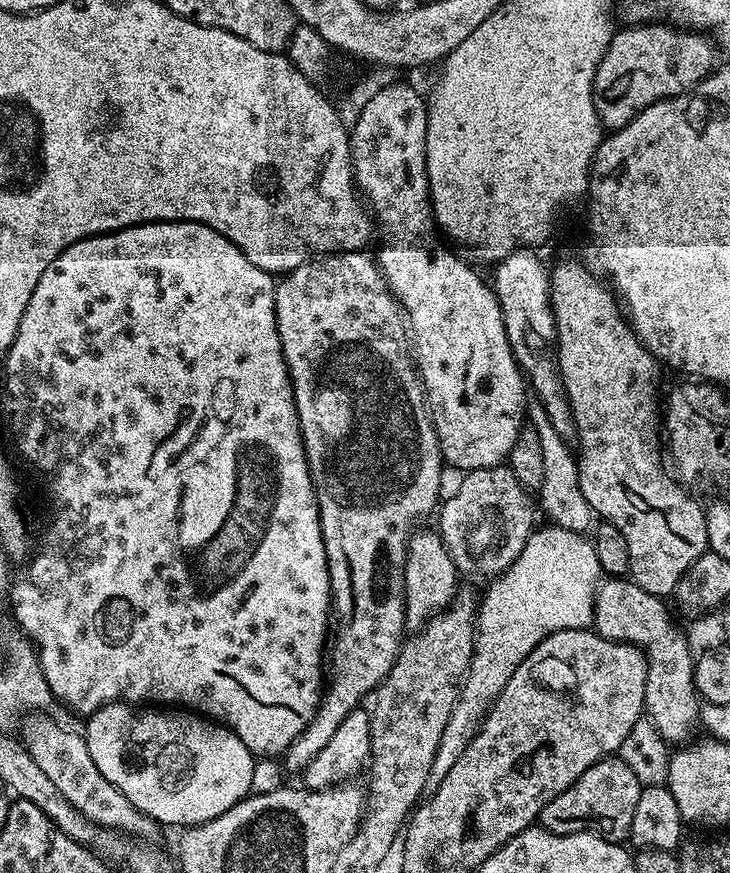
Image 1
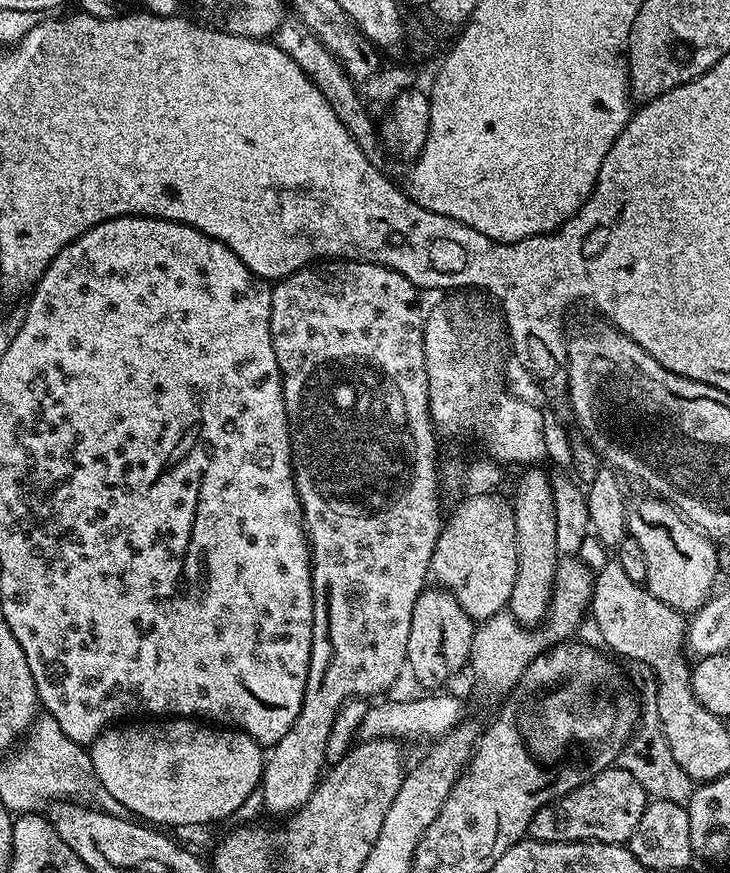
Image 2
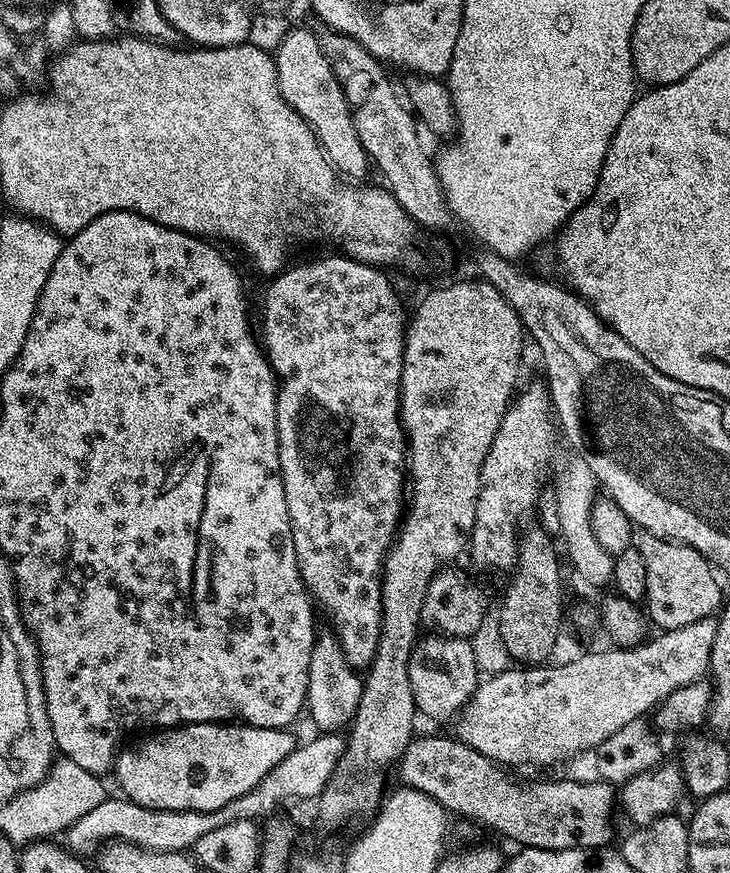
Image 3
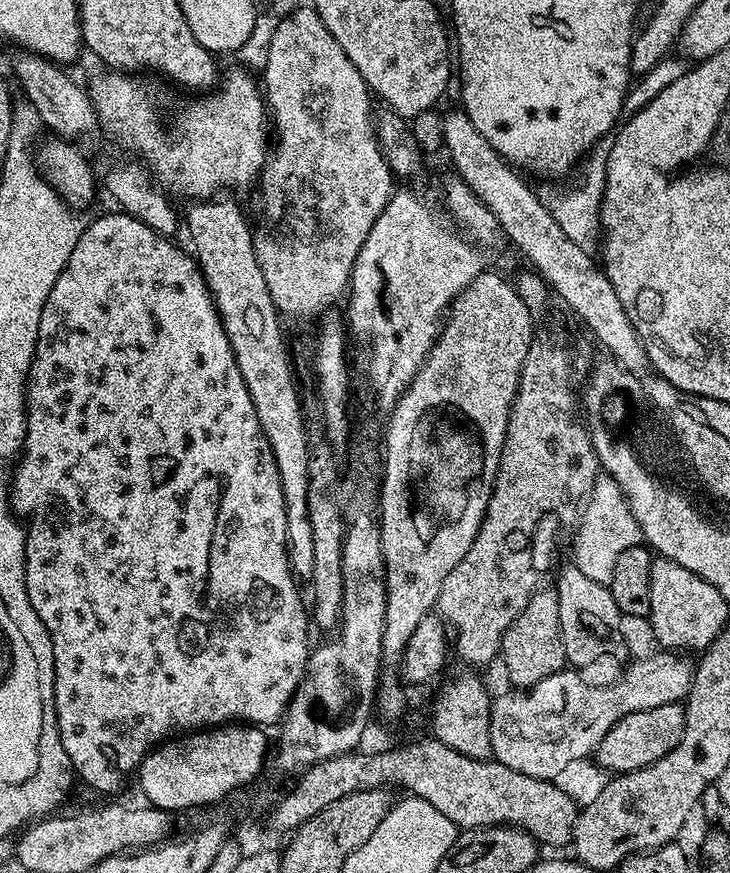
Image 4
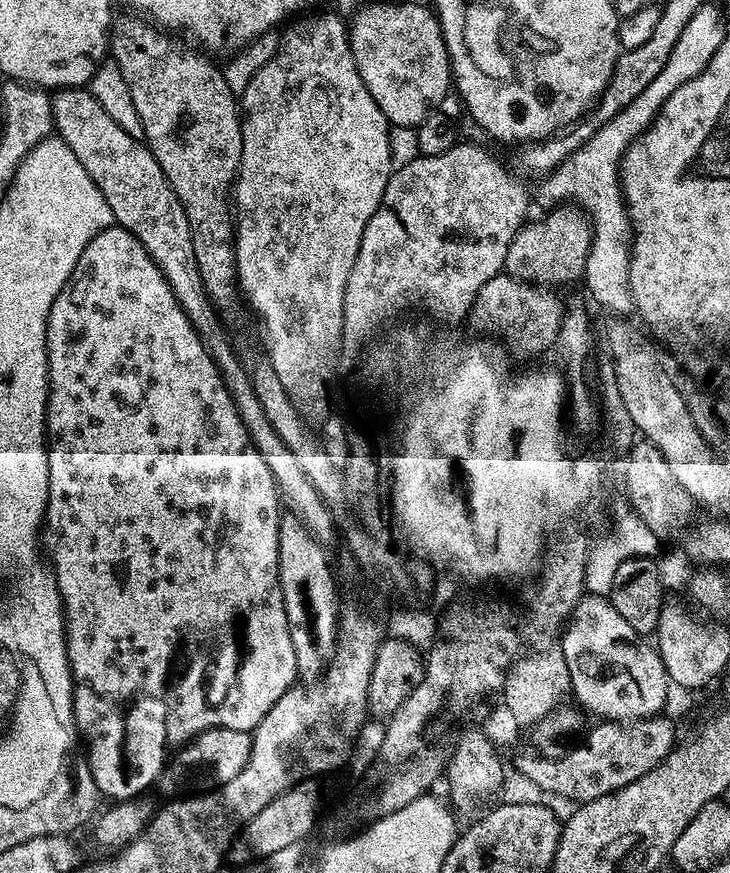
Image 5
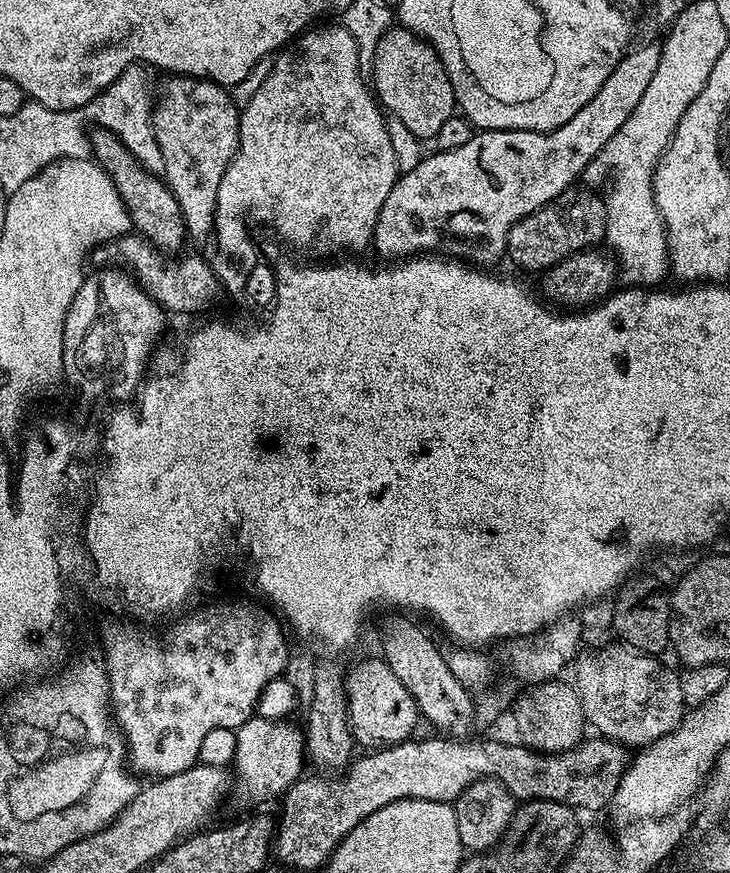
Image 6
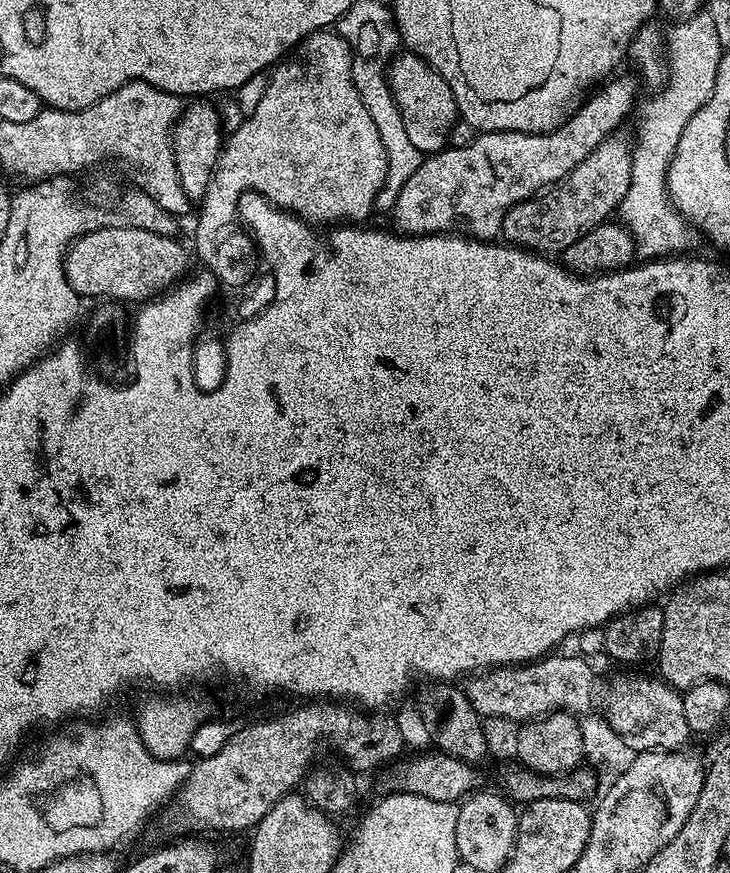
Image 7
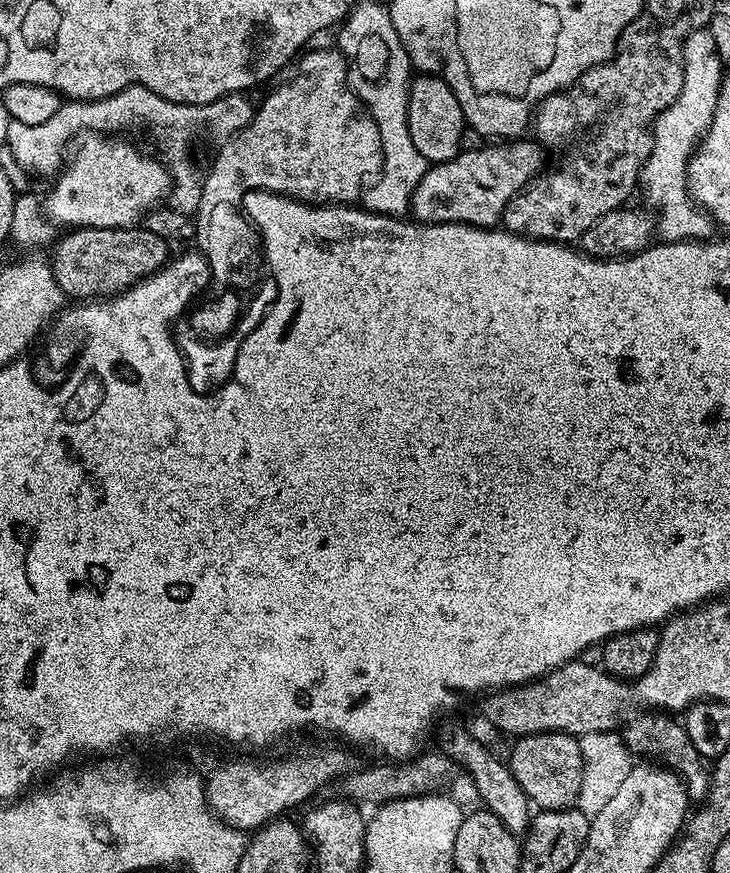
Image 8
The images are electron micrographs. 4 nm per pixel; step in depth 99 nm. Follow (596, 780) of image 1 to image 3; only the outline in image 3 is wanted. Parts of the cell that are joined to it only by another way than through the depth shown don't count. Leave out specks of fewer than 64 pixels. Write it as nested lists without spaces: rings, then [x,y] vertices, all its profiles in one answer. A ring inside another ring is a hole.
[[[417,735],[411,742],[410,746],[406,746],[406,750],[402,754],[402,758],[398,761],[398,769],[400,768],[399,783],[405,788],[413,788],[422,794],[426,794],[430,798],[434,798],[434,802],[438,802],[444,807],[445,813],[451,814],[453,817],[465,816],[468,820],[473,820],[476,824],[481,824],[484,828],[489,828],[492,832],[501,832],[508,840],[513,840],[516,846],[520,848],[537,848],[538,850],[574,850],[575,848],[603,848],[611,845],[612,841],[612,811],[615,813],[618,808],[618,792],[610,783],[602,780],[594,782],[578,782],[561,778],[561,780],[532,780],[529,784],[516,784],[516,780],[511,776],[511,771],[505,770],[500,764],[491,760],[489,757],[483,756],[471,746],[463,744],[455,735],[449,736],[420,736]]]

